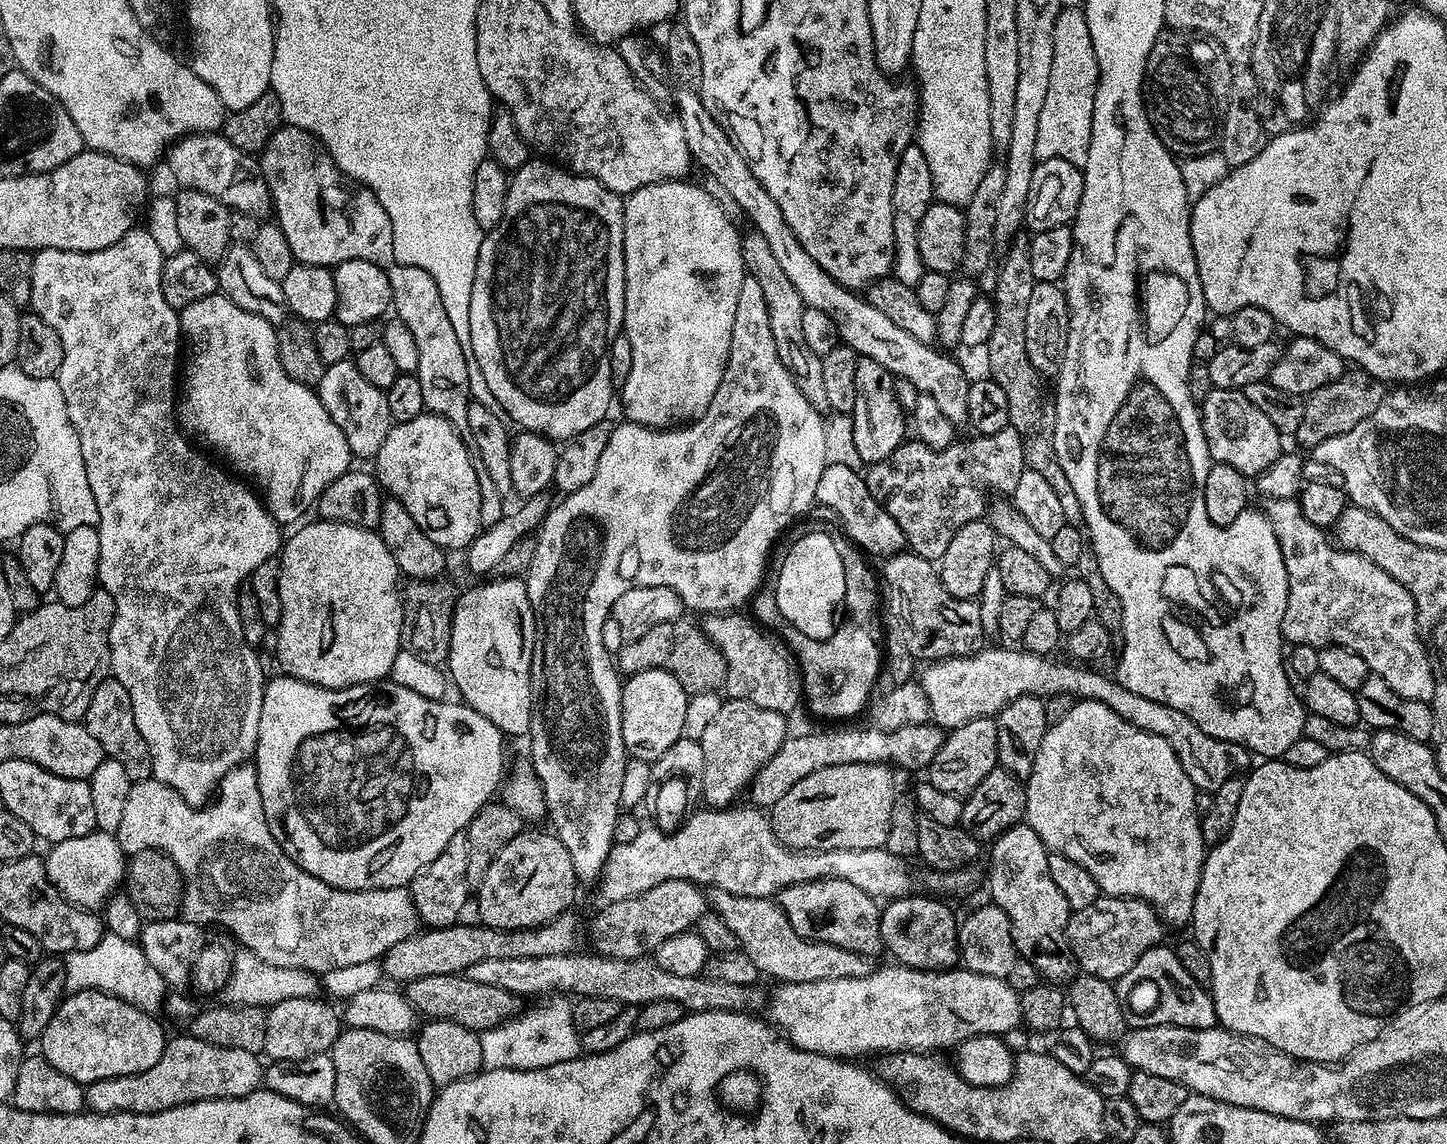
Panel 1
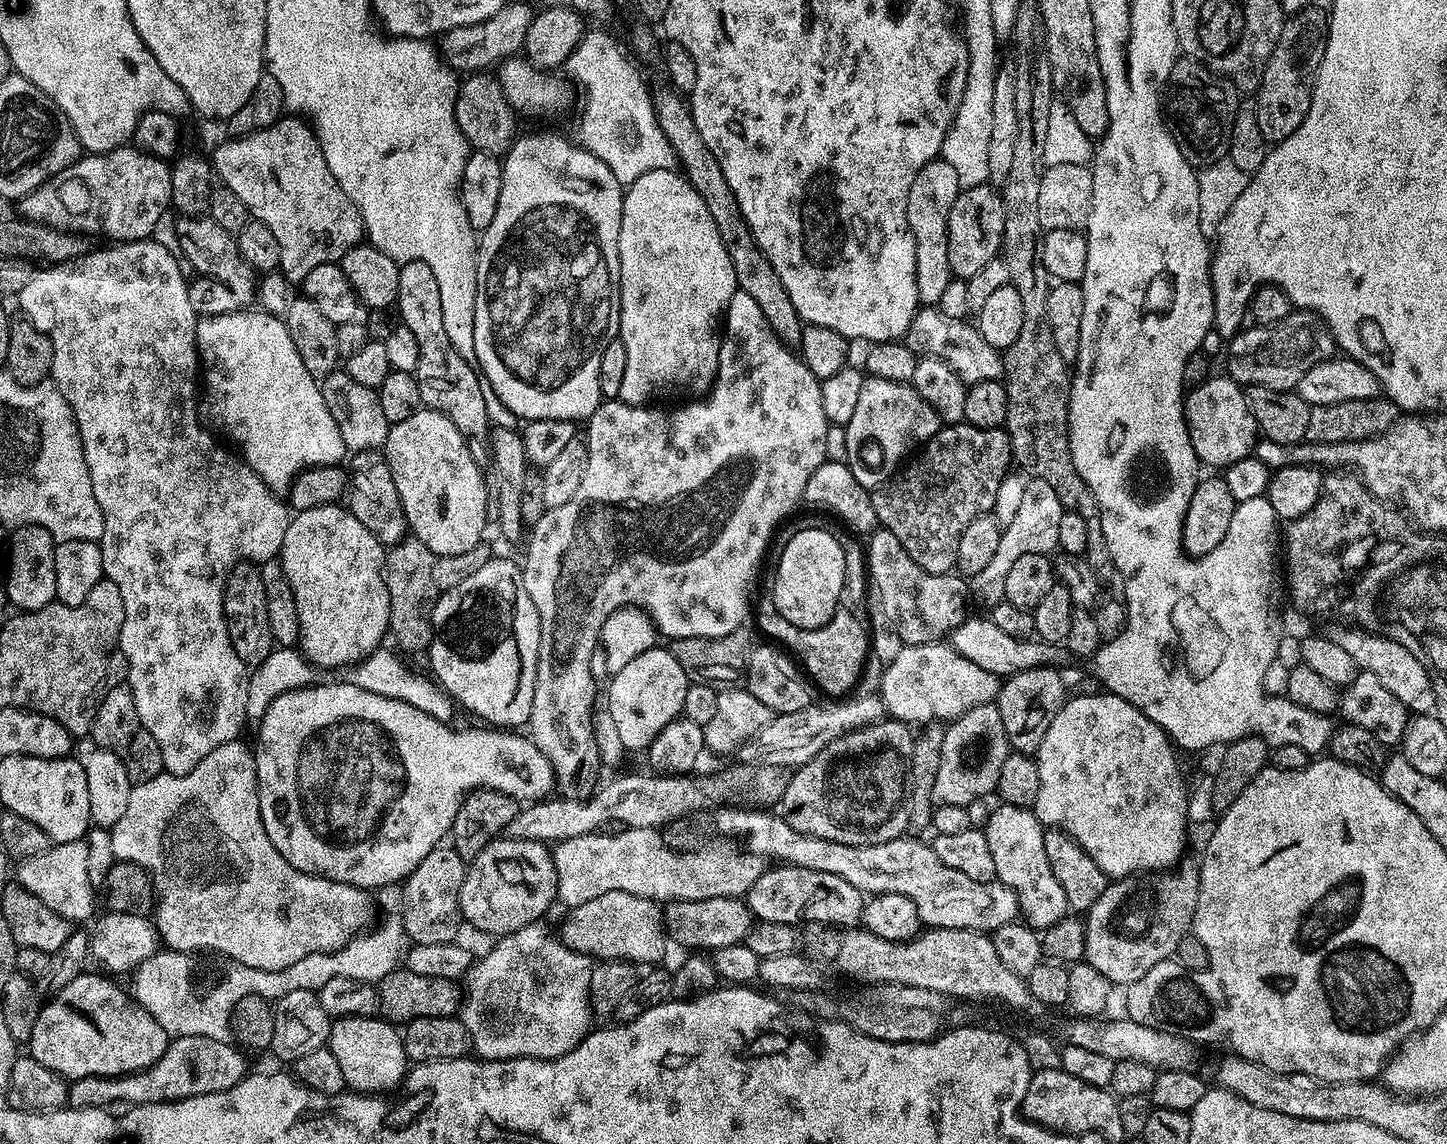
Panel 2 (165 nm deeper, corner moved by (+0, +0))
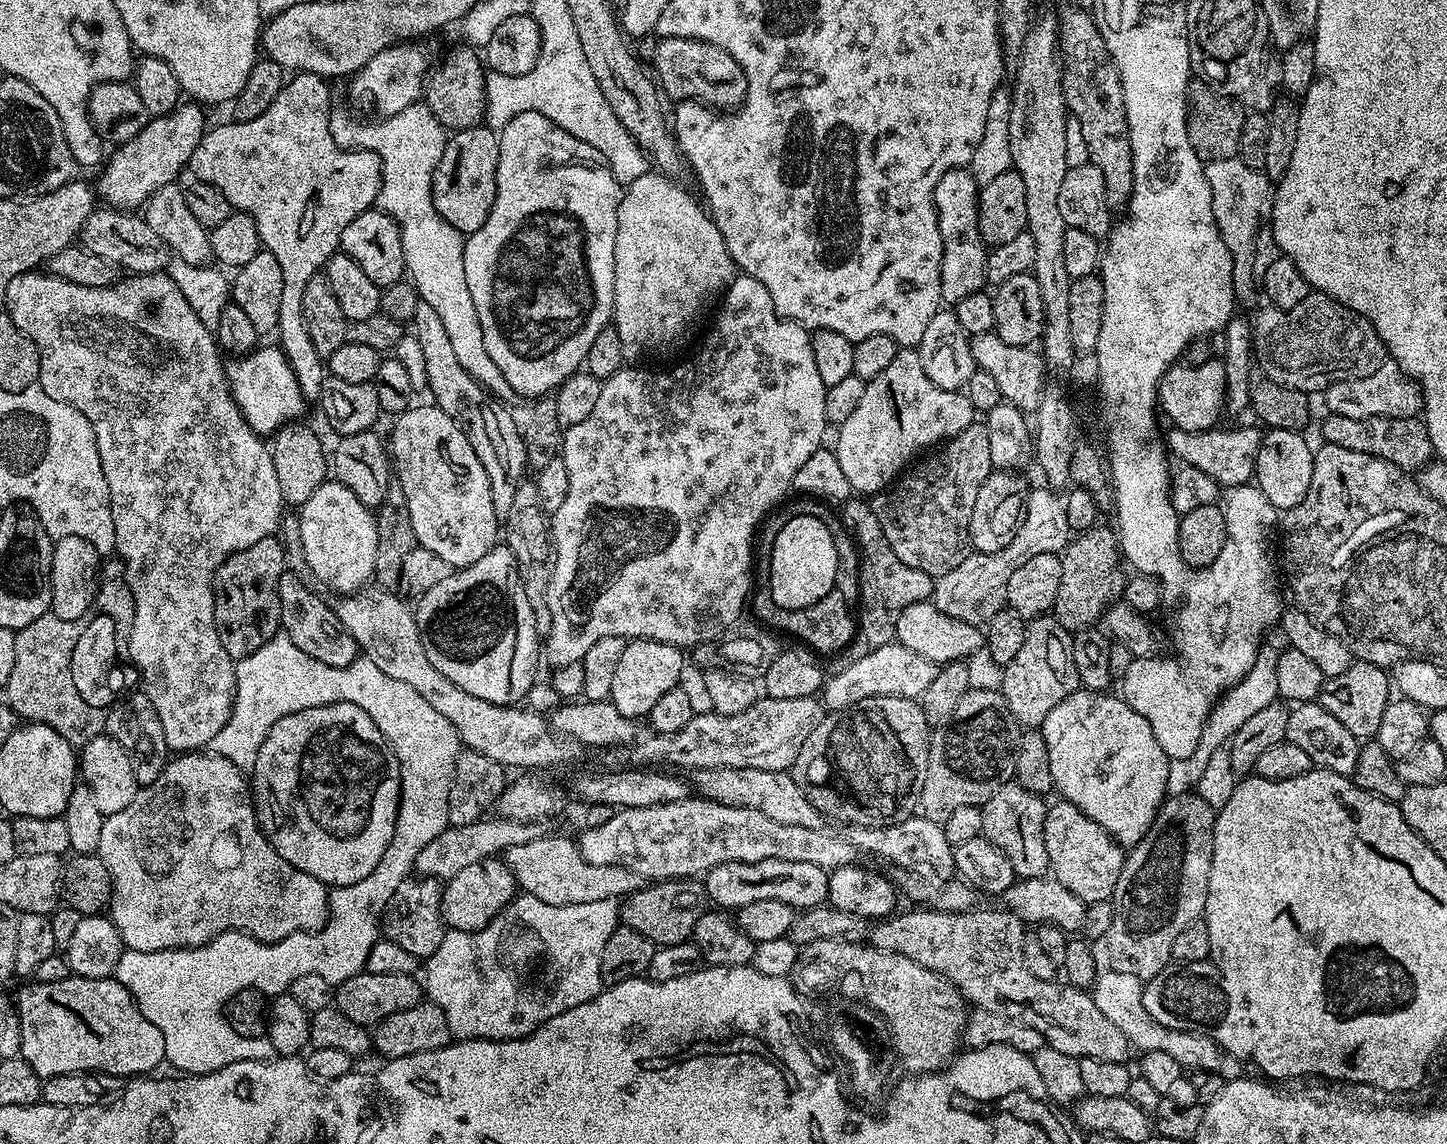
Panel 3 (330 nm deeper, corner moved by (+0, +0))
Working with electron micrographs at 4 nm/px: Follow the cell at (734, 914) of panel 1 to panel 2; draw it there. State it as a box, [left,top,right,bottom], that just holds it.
[802,923,1042,1016]

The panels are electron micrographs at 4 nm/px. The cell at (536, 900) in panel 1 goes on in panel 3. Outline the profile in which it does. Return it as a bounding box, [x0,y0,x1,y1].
[440,859,517,932]

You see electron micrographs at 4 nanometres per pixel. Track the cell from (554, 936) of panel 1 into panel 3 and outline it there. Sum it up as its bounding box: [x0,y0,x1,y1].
[620,878,710,944]

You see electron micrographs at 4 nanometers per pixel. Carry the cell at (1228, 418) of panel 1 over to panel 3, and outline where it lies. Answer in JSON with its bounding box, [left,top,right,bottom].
[1158,359,1226,432]

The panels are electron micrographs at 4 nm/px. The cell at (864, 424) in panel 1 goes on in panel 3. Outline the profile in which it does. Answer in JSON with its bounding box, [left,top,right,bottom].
[834,350,977,494]

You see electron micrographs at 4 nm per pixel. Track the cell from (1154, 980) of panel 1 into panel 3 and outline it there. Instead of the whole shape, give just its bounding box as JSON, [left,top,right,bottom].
[1140,966,1228,1034]

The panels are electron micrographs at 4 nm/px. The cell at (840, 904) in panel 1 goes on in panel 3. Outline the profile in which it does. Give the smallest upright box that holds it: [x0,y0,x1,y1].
[702,858,829,910]

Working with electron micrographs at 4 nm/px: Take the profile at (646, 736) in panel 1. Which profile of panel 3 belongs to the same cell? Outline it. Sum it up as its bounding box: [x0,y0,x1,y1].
[610,638,685,722]

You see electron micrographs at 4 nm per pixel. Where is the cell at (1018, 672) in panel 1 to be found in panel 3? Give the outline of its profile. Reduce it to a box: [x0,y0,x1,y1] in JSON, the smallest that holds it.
[822,642,938,712]

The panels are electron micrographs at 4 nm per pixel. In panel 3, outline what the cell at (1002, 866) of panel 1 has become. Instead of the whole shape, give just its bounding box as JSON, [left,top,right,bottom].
[980,782,1049,880]

